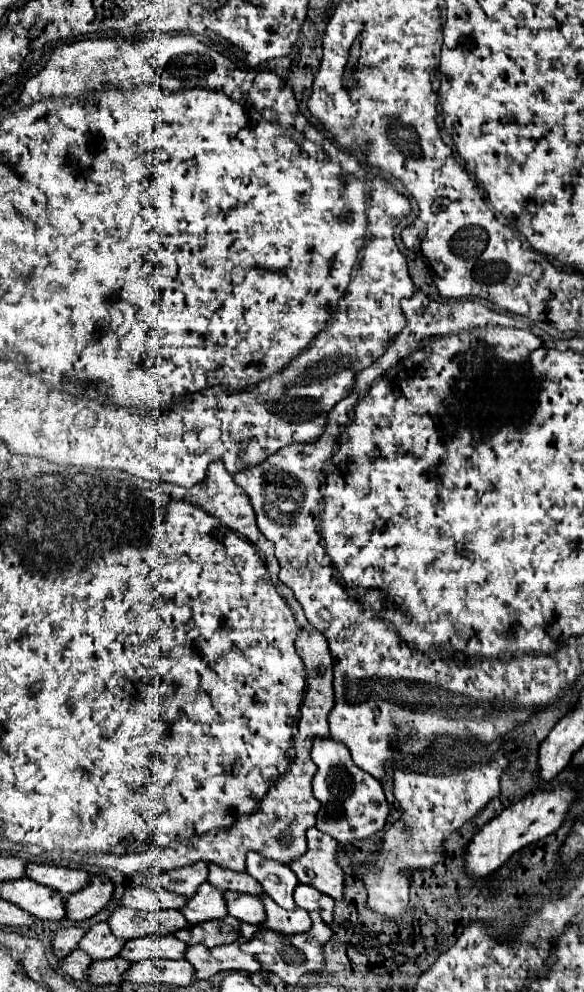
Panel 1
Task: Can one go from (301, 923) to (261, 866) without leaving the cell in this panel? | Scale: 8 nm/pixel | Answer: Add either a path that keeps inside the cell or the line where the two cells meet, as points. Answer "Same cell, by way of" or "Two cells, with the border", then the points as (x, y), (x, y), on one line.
Two cells, with the border (262, 892), (265, 892), (266, 896), (273, 899), (283, 909), (294, 909), (296, 906)

